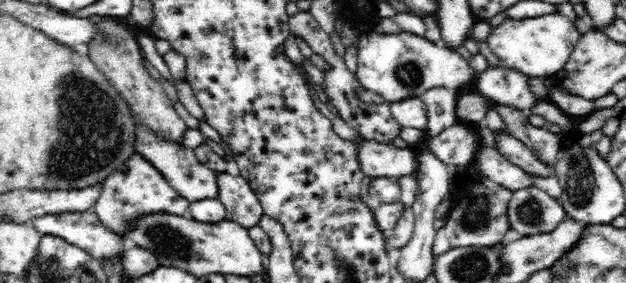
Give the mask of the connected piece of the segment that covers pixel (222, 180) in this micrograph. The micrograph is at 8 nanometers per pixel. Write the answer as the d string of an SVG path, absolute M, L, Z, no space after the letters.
M218 172L216 175L218 198L226 206L227 220L250 229L259 225L264 216L262 206L255 192L242 175Z

